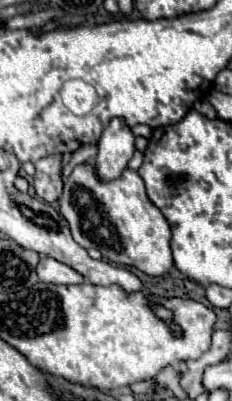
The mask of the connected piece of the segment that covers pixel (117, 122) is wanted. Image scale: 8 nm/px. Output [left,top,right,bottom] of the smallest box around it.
[94,118,134,182]

